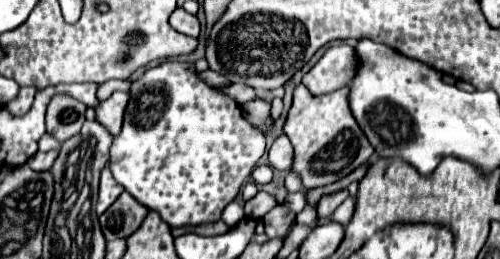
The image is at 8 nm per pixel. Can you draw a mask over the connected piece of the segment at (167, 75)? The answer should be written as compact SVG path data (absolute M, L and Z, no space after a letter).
M165 60L145 70L129 88L131 98L125 108L123 128L111 146L109 168L115 180L139 204L159 212L171 228L221 220L221 212L235 200L265 152L265 134L249 126L241 114L241 106L221 90L207 86L195 72L195 64L179 60Z

